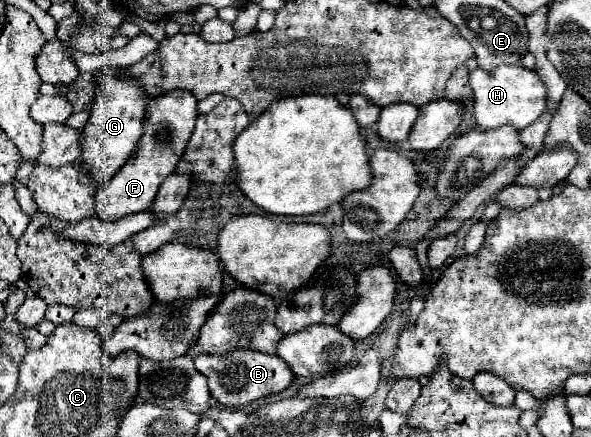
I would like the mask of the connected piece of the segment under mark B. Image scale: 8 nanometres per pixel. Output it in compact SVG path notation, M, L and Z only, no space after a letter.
M239 348L229 354L199 354L195 358L195 368L203 376L207 376L211 396L227 408L247 406L253 400L281 392L293 380L291 368L279 356L263 354L257 350L249 350L249 348Z

